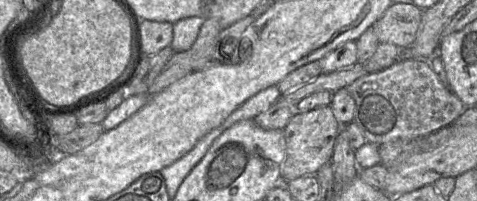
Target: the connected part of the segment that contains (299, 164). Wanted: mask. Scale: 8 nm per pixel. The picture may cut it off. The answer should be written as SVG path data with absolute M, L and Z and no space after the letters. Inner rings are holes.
M330 105L294 114L283 129L286 141L285 159L281 168L283 182L306 175L316 175L319 168L331 160L341 126Z

